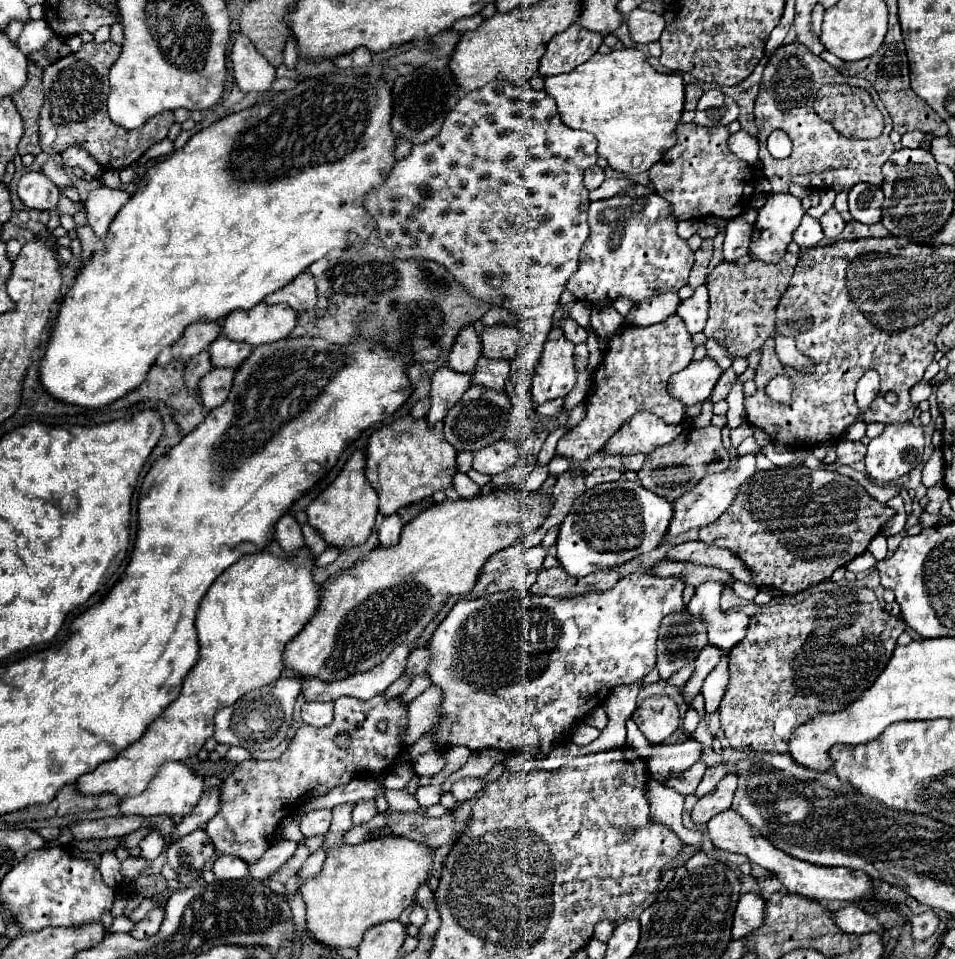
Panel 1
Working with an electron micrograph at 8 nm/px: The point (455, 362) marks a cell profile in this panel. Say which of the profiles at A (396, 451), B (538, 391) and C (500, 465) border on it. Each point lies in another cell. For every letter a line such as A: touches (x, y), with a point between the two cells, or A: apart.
A: apart
B: apart
C: apart

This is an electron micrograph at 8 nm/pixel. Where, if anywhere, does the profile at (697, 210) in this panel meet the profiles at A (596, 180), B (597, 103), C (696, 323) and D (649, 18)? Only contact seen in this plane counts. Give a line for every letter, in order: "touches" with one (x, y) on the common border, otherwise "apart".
A: apart
B: touches (668, 148)
C: apart
D: apart

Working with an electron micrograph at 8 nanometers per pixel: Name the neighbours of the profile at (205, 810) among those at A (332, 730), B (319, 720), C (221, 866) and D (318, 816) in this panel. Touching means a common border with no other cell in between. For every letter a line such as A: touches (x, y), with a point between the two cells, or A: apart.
A: touches (218, 810)
B: apart
C: apart
D: apart

